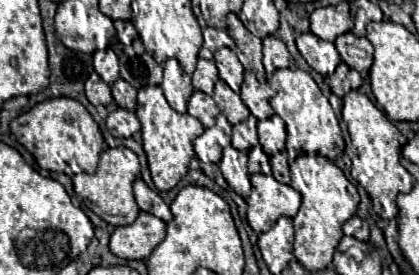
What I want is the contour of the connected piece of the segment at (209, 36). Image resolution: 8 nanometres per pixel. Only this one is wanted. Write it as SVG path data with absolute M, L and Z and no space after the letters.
M204 27L202 28L202 35L204 35L204 45L200 49L200 57L202 59L212 59L212 55L216 53L216 49L223 47L236 50L234 40L225 30Z

